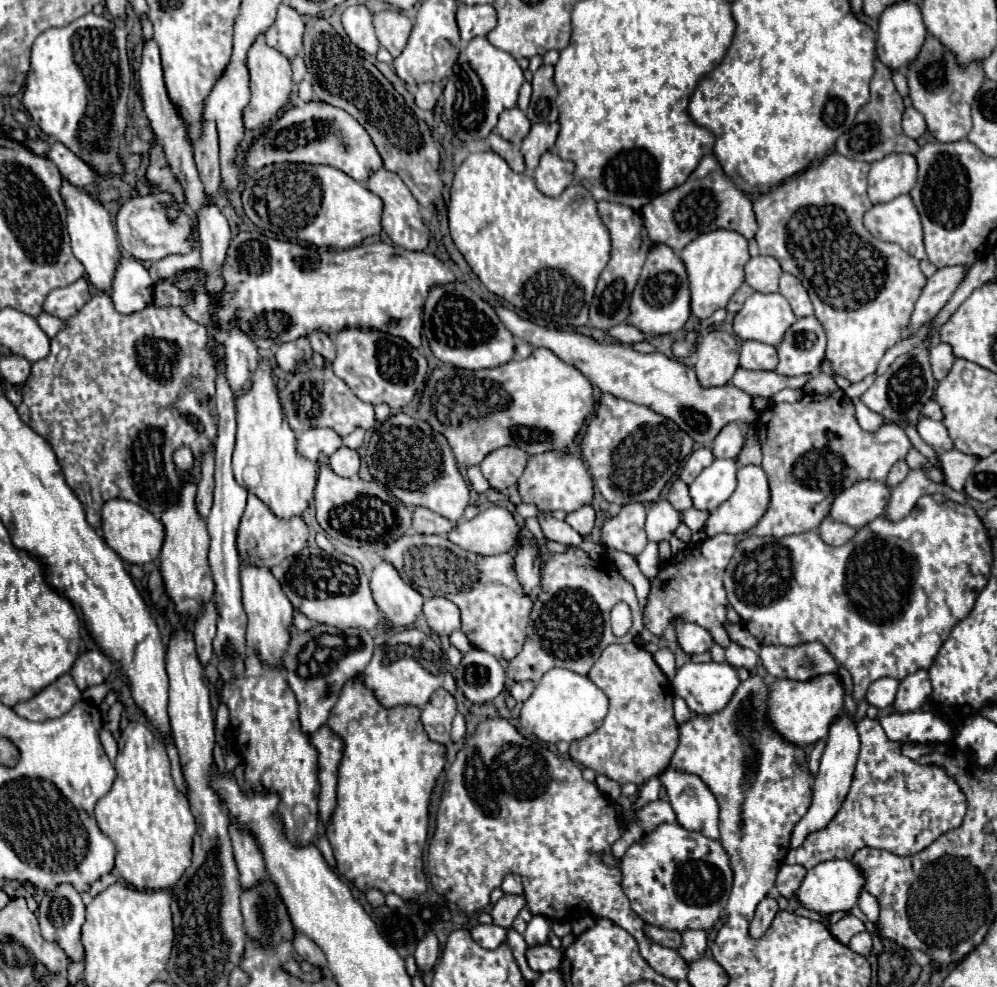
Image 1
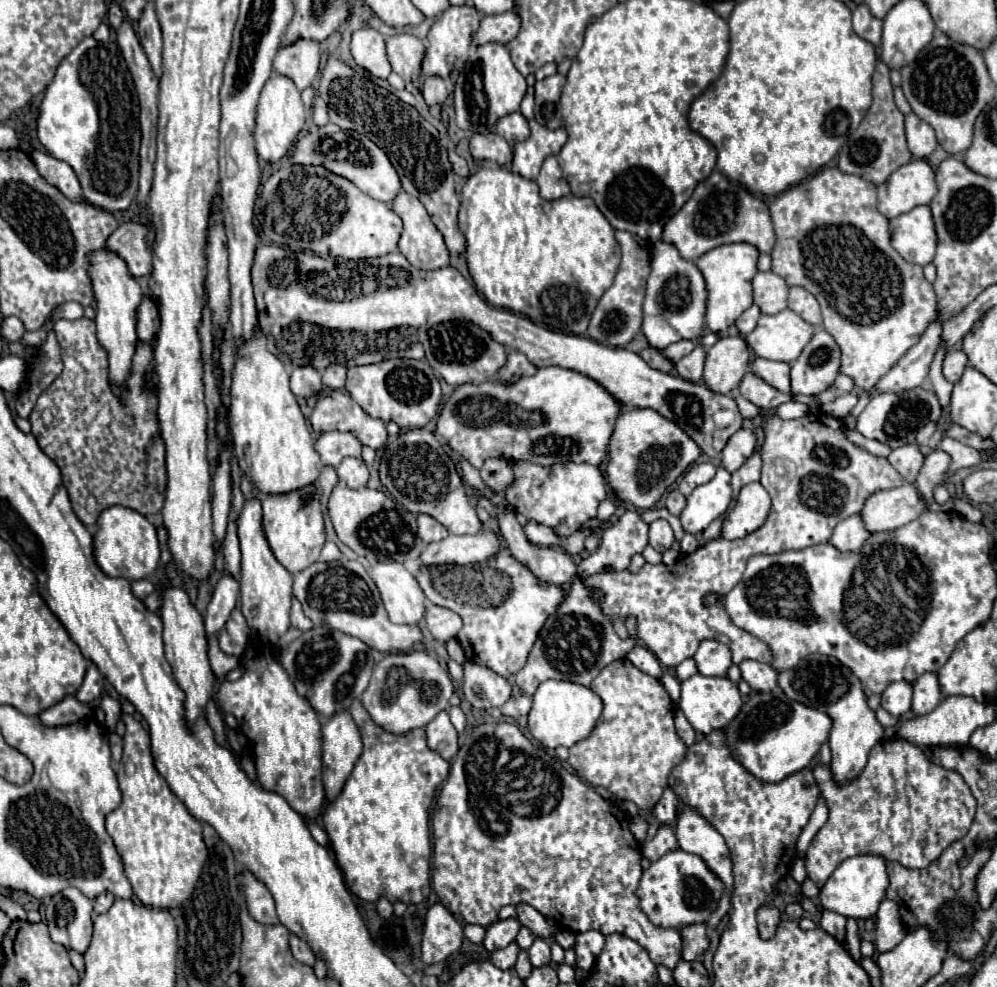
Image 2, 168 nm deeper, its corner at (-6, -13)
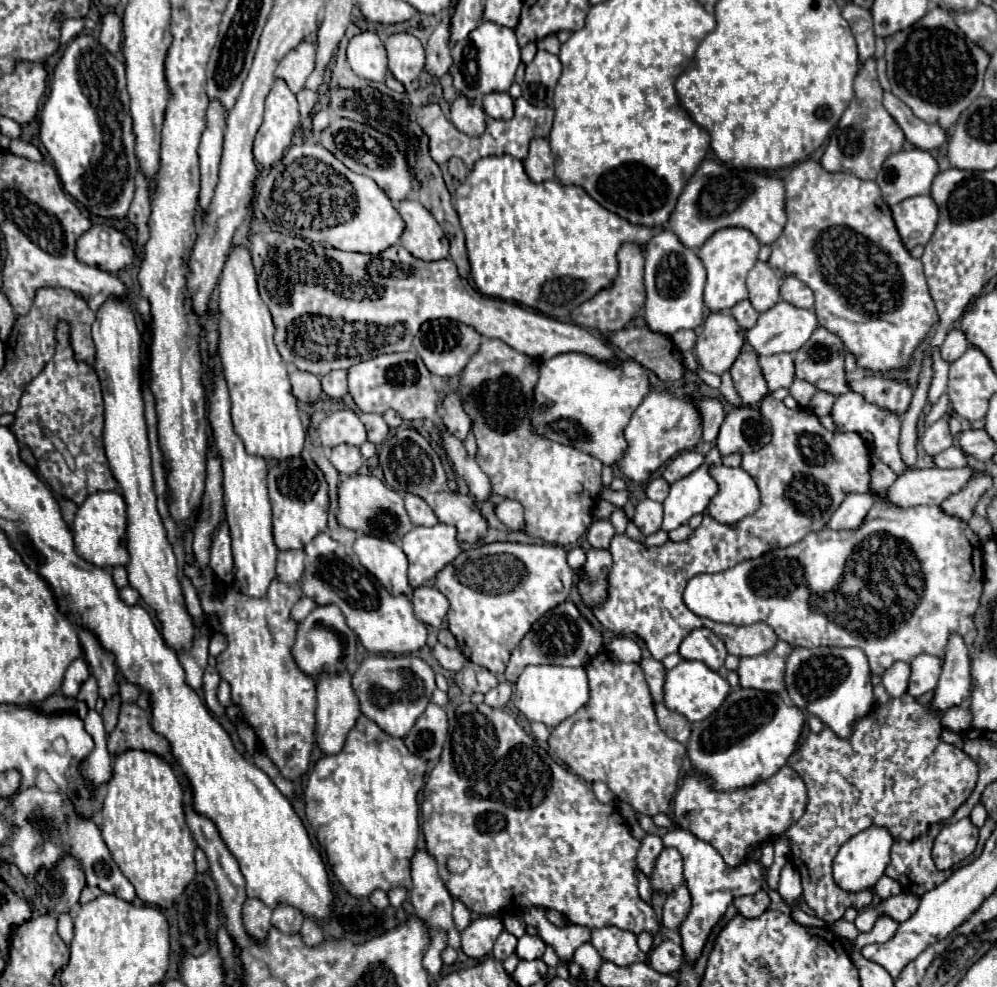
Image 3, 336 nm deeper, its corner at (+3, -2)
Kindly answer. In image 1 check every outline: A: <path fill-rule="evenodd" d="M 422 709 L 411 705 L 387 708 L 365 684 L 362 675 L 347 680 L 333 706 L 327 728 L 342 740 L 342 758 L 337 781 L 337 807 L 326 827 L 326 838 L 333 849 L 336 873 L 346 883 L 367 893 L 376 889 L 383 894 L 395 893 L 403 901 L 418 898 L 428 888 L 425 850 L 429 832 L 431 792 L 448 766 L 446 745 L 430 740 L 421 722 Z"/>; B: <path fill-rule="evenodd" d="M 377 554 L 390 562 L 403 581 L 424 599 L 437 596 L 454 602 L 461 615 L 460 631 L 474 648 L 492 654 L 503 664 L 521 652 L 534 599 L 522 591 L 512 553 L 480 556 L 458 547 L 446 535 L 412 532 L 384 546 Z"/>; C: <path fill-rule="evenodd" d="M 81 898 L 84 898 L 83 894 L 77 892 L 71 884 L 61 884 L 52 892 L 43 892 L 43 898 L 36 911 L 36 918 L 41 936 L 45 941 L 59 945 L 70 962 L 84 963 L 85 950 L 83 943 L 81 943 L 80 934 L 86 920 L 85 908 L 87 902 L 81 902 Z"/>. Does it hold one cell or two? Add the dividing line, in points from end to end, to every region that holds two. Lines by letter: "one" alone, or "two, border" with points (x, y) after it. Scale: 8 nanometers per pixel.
A: one
B: one
C: one

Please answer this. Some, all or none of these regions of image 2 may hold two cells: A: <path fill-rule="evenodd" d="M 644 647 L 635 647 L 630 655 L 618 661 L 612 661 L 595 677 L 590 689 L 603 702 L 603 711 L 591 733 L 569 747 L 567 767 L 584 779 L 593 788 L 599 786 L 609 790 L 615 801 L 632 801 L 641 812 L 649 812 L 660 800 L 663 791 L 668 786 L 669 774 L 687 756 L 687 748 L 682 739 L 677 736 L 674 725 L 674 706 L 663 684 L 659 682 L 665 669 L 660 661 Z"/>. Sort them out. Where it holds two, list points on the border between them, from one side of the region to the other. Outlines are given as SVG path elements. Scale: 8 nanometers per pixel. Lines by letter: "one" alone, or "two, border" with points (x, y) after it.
A: two, border (625, 658), (639, 669), (658, 679)

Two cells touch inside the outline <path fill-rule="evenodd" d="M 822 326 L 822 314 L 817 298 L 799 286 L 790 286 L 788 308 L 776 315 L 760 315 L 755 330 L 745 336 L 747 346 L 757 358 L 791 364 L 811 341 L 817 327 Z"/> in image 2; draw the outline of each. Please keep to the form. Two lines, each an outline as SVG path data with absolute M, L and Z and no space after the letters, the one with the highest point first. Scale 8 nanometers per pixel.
M790 286L788 308L795 311L807 323L816 327L822 326L822 314L817 298L803 287Z
M786 308L776 315L760 315L755 330L744 339L757 358L791 364L816 330L816 325L807 323L795 311Z

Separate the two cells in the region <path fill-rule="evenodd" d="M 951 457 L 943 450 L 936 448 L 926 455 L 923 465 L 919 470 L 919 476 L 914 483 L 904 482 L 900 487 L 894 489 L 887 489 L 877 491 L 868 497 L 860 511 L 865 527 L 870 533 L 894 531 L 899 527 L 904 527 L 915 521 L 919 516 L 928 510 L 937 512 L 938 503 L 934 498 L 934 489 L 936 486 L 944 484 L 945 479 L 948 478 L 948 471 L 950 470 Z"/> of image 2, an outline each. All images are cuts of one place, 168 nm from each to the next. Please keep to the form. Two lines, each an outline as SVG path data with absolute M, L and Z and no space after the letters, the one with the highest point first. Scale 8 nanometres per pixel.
M939 448L931 450L925 457L914 484L919 488L923 500L928 503L928 510L935 512L938 510L934 489L936 486L944 484L945 479L948 478L950 465L951 457Z
M904 482L900 487L871 494L860 512L865 527L873 534L904 527L927 511L928 503L917 485Z

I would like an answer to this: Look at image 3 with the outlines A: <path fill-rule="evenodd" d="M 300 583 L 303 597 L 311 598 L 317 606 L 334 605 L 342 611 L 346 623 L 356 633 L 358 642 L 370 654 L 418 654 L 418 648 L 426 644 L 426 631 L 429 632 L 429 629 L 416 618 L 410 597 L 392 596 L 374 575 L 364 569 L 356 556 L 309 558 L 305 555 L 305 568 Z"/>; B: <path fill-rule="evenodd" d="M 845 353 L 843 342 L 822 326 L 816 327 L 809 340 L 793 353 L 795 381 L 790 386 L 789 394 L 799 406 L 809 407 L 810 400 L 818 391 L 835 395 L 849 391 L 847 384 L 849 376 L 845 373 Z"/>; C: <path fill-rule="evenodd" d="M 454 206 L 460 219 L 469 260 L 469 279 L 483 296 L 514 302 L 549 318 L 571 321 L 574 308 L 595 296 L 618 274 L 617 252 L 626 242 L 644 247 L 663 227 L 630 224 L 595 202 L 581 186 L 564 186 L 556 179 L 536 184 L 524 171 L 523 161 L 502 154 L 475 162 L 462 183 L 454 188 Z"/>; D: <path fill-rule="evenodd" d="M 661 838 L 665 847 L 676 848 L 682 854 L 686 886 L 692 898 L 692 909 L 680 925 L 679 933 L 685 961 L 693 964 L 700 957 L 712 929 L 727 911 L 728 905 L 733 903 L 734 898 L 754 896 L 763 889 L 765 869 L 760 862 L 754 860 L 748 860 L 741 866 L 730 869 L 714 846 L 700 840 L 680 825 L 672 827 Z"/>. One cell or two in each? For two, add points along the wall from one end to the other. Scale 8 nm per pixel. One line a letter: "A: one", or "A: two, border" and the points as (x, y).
A: one
B: two, border (795, 379), (799, 378), (809, 381), (819, 390)
C: one
D: one

